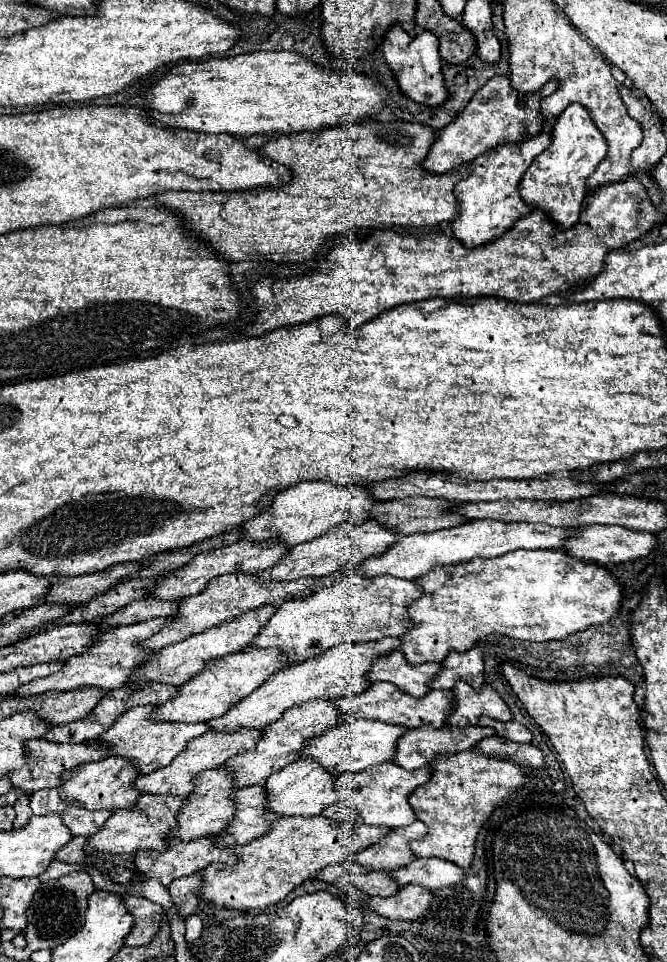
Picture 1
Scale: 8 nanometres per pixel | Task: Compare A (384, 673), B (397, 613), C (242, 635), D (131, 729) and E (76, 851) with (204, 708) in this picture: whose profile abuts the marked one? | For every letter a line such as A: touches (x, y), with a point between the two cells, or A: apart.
A: apart
B: touches (270, 647)
C: touches (212, 661)
D: touches (175, 721)
E: apart

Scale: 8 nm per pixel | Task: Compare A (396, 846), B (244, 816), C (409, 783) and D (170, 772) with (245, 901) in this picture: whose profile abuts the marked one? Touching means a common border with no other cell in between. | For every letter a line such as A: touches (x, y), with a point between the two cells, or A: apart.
A: touches (370, 845)
B: touches (260, 835)
C: touches (378, 824)
D: apart

